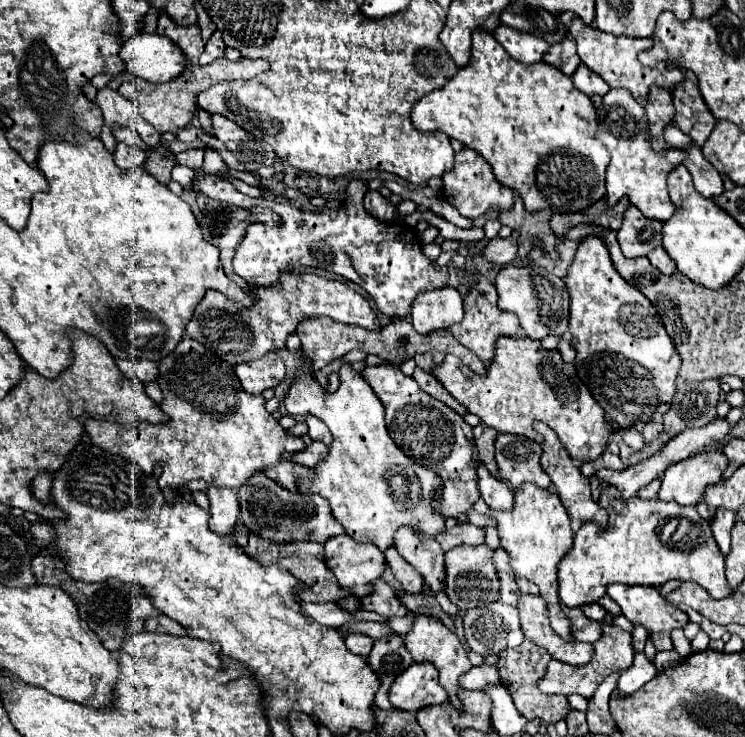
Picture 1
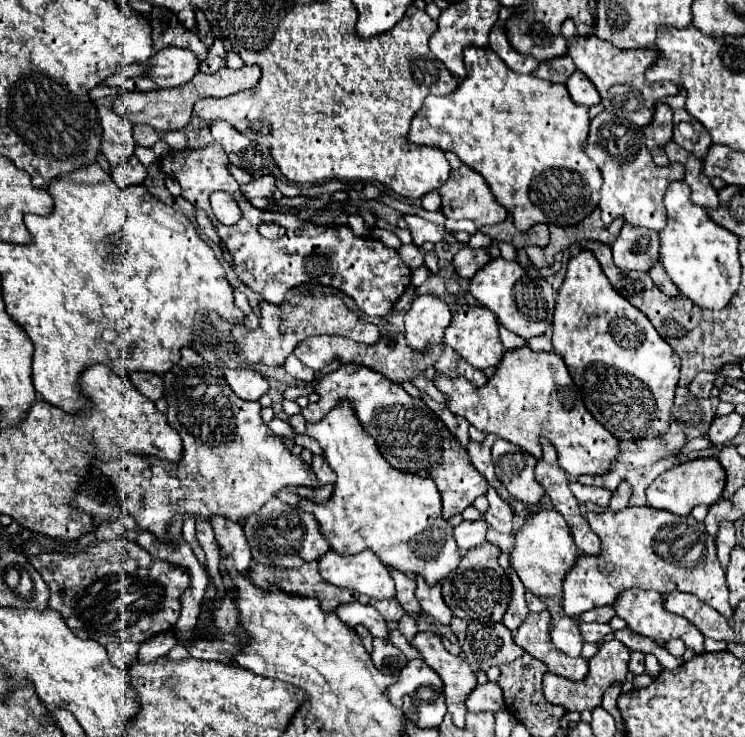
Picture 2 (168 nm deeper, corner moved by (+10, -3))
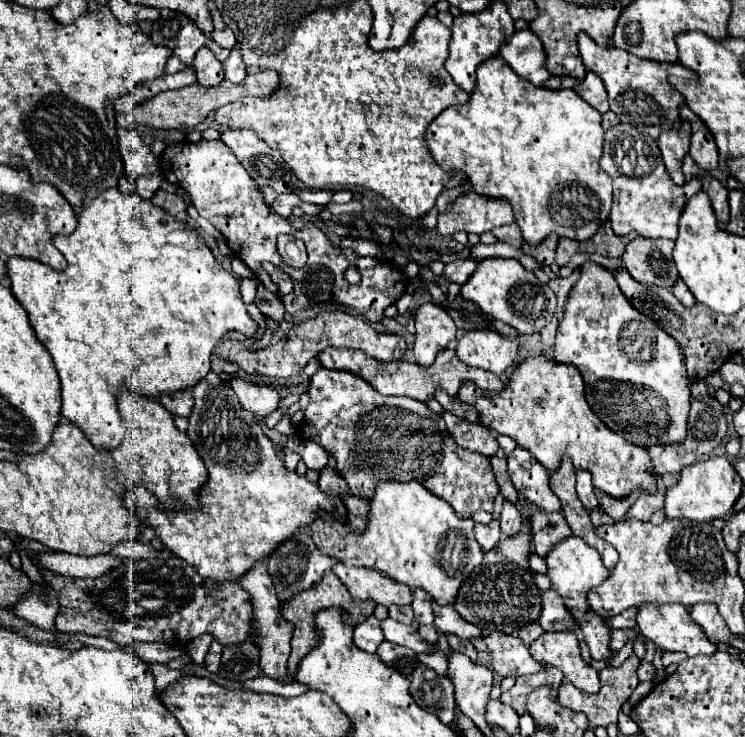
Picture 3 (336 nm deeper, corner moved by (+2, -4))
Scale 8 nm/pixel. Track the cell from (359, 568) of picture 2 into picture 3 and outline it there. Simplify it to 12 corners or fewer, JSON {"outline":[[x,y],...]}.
{"outline":[[333,566],[353,598],[407,606],[409,586],[373,568]]}

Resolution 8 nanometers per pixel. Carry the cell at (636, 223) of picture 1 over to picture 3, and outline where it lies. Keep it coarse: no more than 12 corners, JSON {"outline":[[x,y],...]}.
{"outline":[[635,238],[623,266],[637,282],[671,288],[673,240]]}

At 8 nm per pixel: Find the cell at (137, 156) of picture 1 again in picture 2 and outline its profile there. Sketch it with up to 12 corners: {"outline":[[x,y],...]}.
{"outline":[[129,157],[121,167],[113,169],[119,187],[143,185],[147,169]]}

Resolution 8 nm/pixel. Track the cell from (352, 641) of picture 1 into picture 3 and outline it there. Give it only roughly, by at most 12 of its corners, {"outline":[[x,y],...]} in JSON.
{"outline":[[369,616],[357,624],[357,648],[375,654],[383,642],[379,620]]}

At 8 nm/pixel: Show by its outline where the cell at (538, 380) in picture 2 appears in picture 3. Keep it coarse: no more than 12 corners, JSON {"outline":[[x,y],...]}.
{"outline":[[517,364],[457,398],[551,472],[615,498],[655,490],[647,450],[597,418],[573,364]]}

